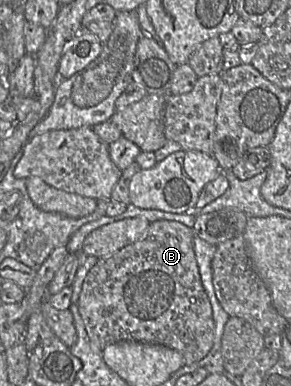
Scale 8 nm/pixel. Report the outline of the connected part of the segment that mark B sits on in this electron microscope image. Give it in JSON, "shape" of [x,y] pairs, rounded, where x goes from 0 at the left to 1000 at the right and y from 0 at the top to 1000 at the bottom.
{"shape":[[[543,570],[515,578],[502,601],[471,624],[436,635],[378,663],[337,674],[330,687],[296,712],[265,780],[268,806],[285,829],[292,855],[302,865],[313,891],[347,909],[371,891],[409,883],[467,883],[519,891],[557,891],[622,915],[639,946],[656,946],[670,938],[680,938],[715,917],[735,889],[739,837],[732,826],[725,785],[694,738],[691,715],[667,655],[667,611],[670,606],[663,593],[619,575],[588,570]]]}

